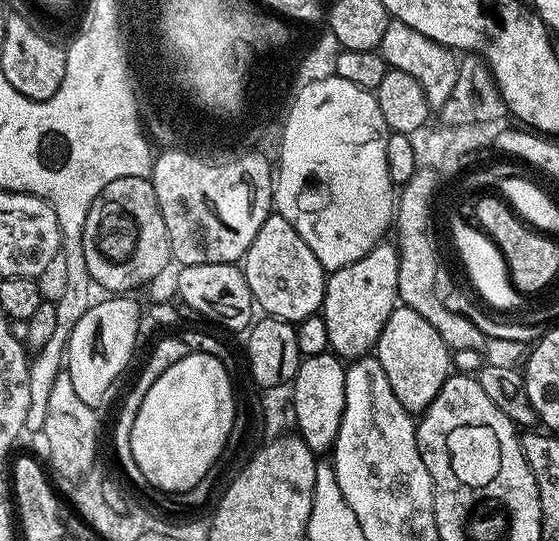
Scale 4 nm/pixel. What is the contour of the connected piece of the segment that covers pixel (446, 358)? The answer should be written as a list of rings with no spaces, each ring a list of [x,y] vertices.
[[[397,304],[390,319],[386,319],[386,327],[382,327],[382,335],[376,341],[374,355],[378,363],[382,363],[382,371],[386,371],[390,387],[394,387],[398,403],[413,415],[427,409],[454,369],[452,353],[442,335],[438,335],[438,331],[434,331],[418,311],[410,311],[410,307],[401,304]]]

